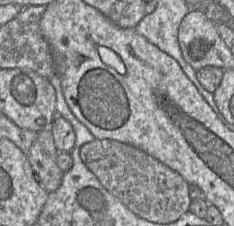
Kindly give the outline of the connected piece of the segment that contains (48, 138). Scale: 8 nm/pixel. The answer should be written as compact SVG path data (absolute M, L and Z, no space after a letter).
M50 128L37 134L27 154L37 181L48 193L60 186L64 174L57 165L57 154Z

